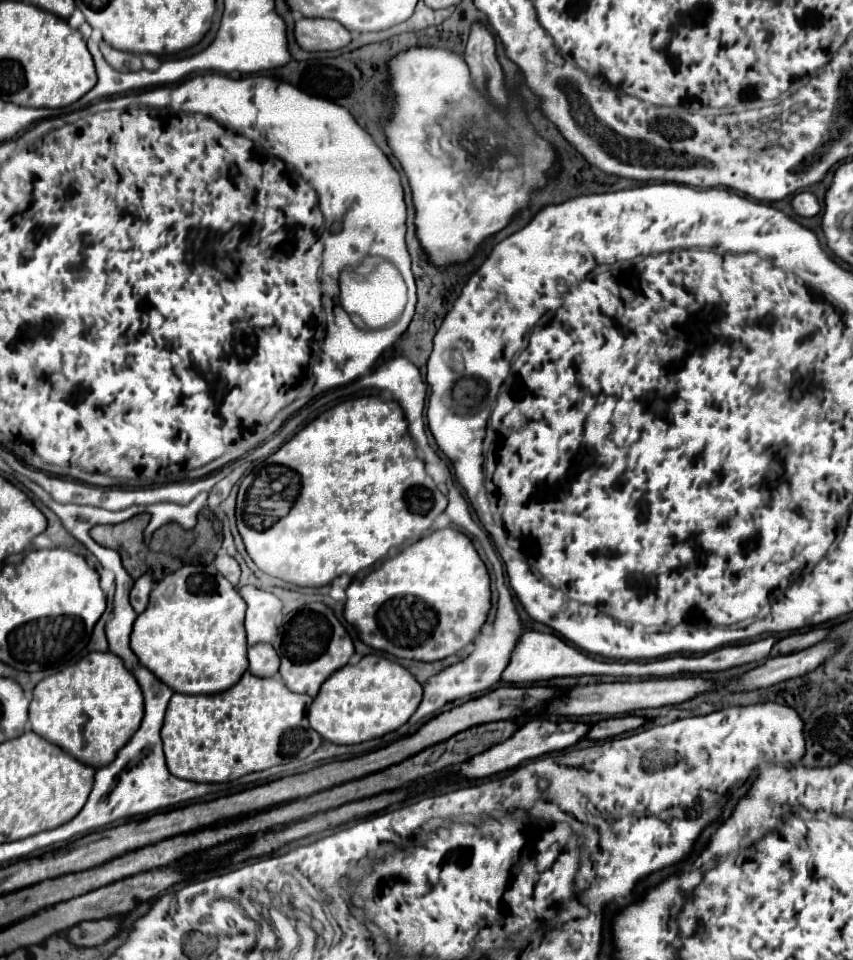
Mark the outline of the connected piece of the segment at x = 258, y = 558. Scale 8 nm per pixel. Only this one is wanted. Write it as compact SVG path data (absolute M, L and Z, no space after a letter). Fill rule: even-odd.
M366 395L366 397L348 399L344 403L338 403L332 409L324 411L312 423L308 423L302 431L298 431L290 441L286 441L276 453L272 453L266 461L262 461L258 465L258 469L252 475L248 475L242 481L242 485L240 485L238 505L236 505L236 521L238 521L238 531L240 531L242 539L244 539L246 551L252 557L252 561L258 565L258 569L262 569L264 573L268 573L272 577L278 577L282 581L288 581L288 583L294 583L294 585L300 585L300 587L322 587L322 585L332 583L340 575L350 575L352 577L360 569L374 565L378 559L386 557L386 553L392 547L402 545L406 539L422 537L422 533L432 527L434 519L440 513L444 513L446 505L448 505L446 495L438 491L438 487L434 485L432 477L424 469L424 461L418 459L418 455L416 455L416 447L414 447L412 437L408 433L408 421L406 421L404 411L400 409L400 405L396 401L392 401L392 399L384 401L380 397ZM268 517L276 517L276 519L266 529Z

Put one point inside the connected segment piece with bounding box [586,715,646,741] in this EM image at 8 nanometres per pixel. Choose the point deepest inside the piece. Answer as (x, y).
(613, 726)

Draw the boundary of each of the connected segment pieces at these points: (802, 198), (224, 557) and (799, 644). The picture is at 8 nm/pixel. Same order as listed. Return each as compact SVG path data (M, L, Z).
M808 191L794 195L792 207L794 207L794 211L796 211L798 215L802 215L802 217L814 217L814 215L820 213L820 203L818 203L816 195L812 195L812 193L808 193Z
M218 553L216 561L214 561L216 569L234 585L238 587L238 579L240 579L240 565L234 557L230 557L228 553Z
M812 629L812 631L804 631L804 633L792 633L788 637L782 637L774 643L770 657L776 655L790 655L796 651L802 651L806 647L812 647L814 643L824 641L824 637L828 635L828 629Z

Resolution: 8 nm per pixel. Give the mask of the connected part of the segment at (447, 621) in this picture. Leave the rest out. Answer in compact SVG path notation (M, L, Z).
M440 529L404 547L396 557L388 559L380 571L370 573L362 581L352 581L346 589L344 617L358 631L360 639L378 651L386 651L400 659L438 661L458 653L476 639L488 619L490 607L490 575L470 537L456 529Z

